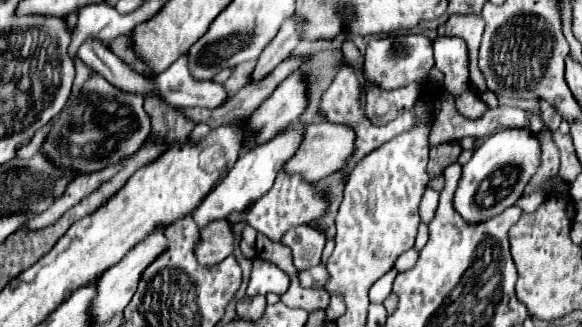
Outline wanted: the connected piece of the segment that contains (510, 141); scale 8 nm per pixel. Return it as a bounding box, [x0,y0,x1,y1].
[454,129,542,223]

